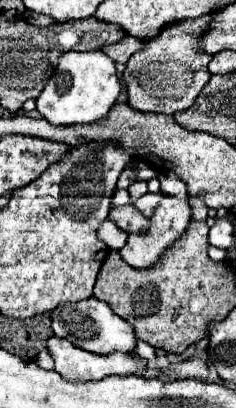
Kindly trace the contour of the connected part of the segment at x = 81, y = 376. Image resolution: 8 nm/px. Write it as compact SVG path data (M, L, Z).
M51 336L47 340L47 350L55 360L55 372L61 374L65 380L101 380L111 374L137 374L147 366L147 360L139 358L137 354L111 354L99 356L87 350L73 346L69 340Z

